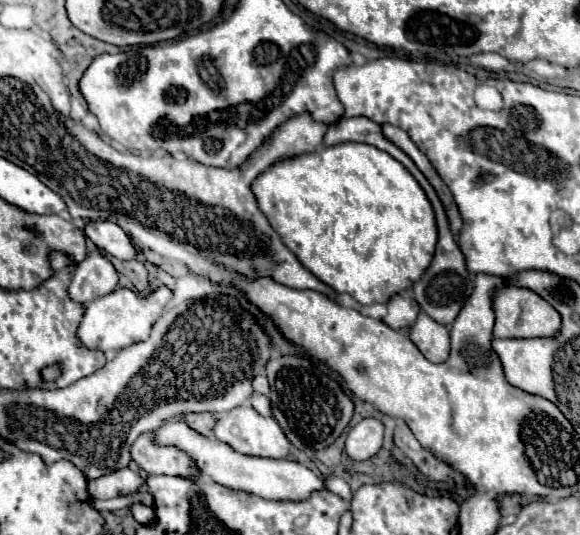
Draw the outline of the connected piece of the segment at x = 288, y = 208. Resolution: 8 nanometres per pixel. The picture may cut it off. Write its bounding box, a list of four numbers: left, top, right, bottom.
[252,143,438,305]

